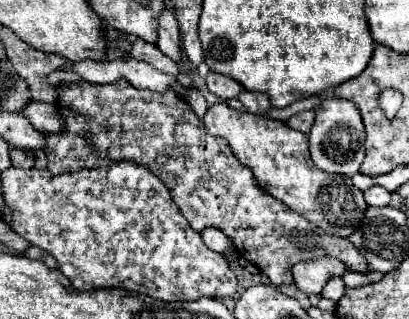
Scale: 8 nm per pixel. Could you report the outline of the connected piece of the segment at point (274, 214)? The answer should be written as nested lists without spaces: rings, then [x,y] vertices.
[[[119,79],[109,85],[97,85],[89,81],[77,81],[77,83],[59,83],[57,85],[57,109],[63,117],[63,131],[47,135],[45,141],[45,155],[47,155],[47,169],[53,175],[77,171],[77,169],[91,169],[91,167],[105,167],[119,159],[133,159],[145,167],[149,167],[163,183],[167,185],[173,201],[177,203],[179,211],[185,215],[189,225],[195,231],[203,231],[207,227],[221,229],[237,247],[239,255],[257,265],[263,275],[275,285],[291,285],[293,275],[291,267],[297,261],[307,259],[319,259],[325,255],[341,259],[351,271],[367,273],[365,259],[361,253],[347,241],[329,233],[323,233],[317,225],[301,217],[299,213],[285,207],[281,201],[265,193],[253,177],[253,171],[237,161],[233,157],[233,151],[229,149],[227,141],[221,137],[213,137],[205,131],[203,121],[195,115],[191,105],[179,97],[175,89],[167,89],[163,93],[151,91],[151,89],[137,89],[127,79]]]

